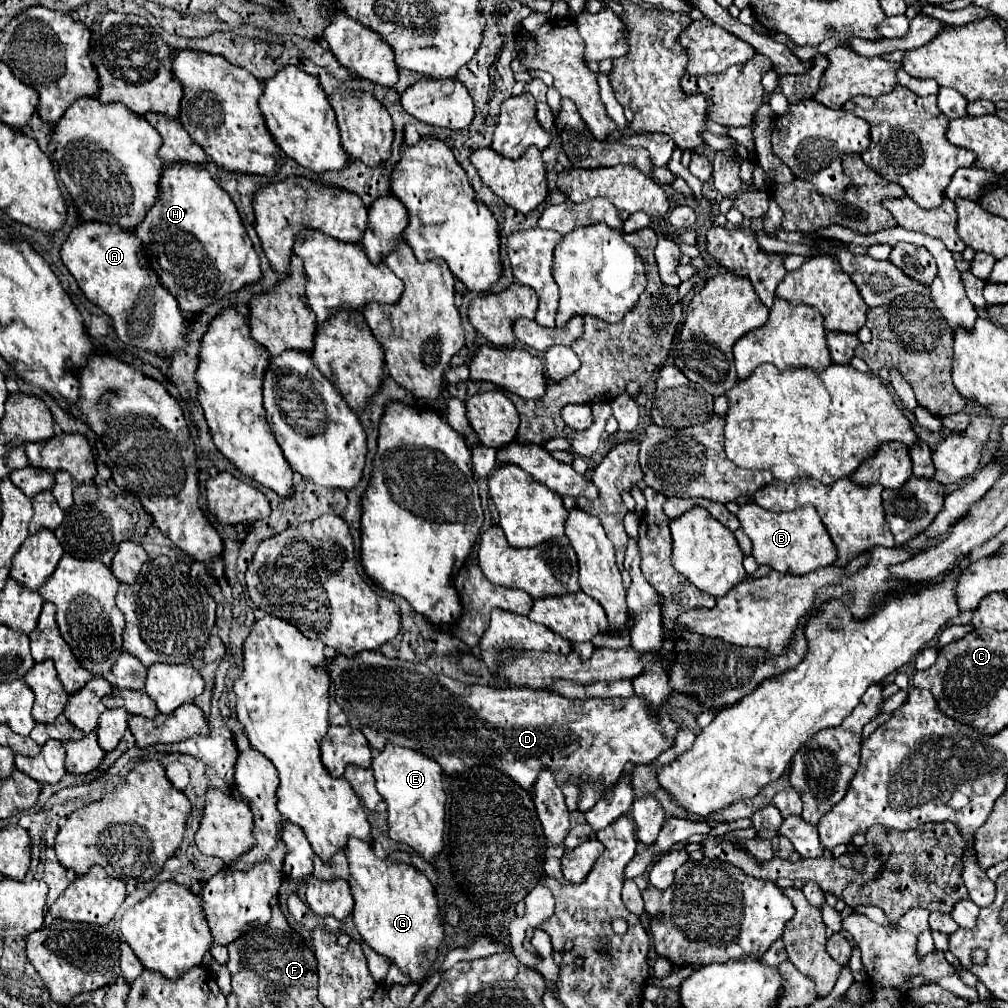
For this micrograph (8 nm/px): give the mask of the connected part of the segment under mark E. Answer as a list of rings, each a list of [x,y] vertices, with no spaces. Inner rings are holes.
[[[387,742],[385,748],[373,756],[371,768],[375,772],[377,792],[387,802],[389,836],[397,842],[409,844],[423,858],[433,862],[443,846],[441,838],[445,826],[445,792],[441,766],[417,750],[393,746]]]

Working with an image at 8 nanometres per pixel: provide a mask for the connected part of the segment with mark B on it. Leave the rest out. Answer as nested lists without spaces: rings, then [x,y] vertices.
[[[747,502],[739,506],[737,518],[741,522],[743,532],[751,538],[753,550],[751,556],[759,564],[769,564],[773,570],[791,576],[803,576],[817,568],[829,566],[837,558],[835,544],[831,542],[829,532],[825,530],[815,506],[801,506],[791,512],[771,512],[763,510],[755,502]]]

